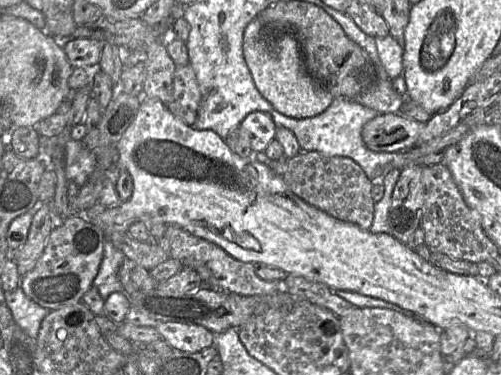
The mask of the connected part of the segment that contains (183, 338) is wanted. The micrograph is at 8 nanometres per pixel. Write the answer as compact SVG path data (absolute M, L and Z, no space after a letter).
M161 322L157 330L173 349L183 352L200 352L214 344L214 333L201 325Z

